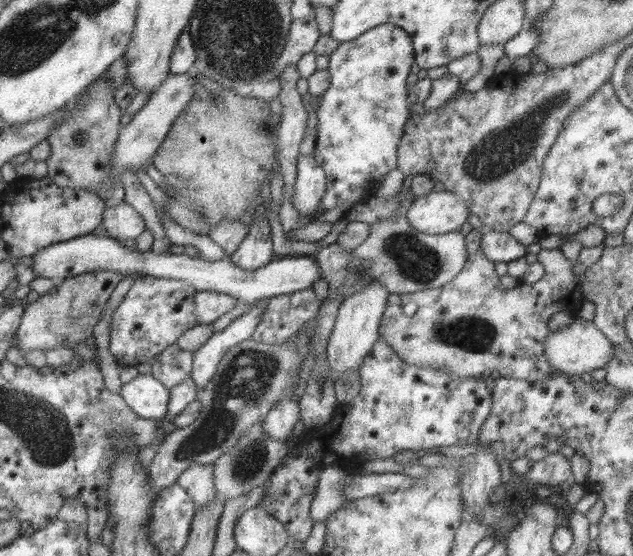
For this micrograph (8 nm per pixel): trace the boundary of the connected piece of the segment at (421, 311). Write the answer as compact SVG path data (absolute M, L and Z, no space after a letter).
M471 229L464 235L464 241L467 260L448 283L409 294L387 295L379 321L379 336L403 362L419 368L441 366L441 371L445 371L449 377L477 377L485 370L496 370L501 377L539 382L545 380L545 377L561 374L549 367L543 355L545 337L549 332L547 319L561 310L576 314L584 300L584 276L577 277L571 271L571 260L565 258L559 248L541 249L537 258L543 265L543 276L536 283L518 283L511 289L503 290L499 284L499 276L493 270L494 262L483 257L479 250L479 234Z

